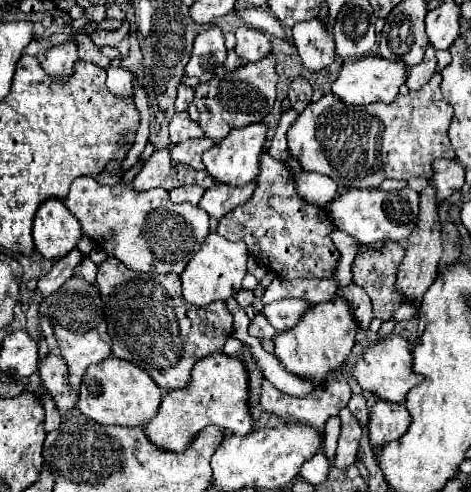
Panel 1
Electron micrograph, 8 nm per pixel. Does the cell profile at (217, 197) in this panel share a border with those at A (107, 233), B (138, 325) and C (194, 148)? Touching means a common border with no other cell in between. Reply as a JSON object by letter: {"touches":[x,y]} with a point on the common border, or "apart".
{"A":{"touches":[204,210]},"B":"apart","C":"apart"}

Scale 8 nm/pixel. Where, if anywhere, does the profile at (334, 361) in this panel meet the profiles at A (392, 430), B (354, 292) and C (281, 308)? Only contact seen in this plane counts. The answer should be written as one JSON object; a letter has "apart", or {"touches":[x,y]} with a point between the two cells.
{"A":"apart","B":{"touches":[344,298]},"C":{"touches":[301,316]}}

